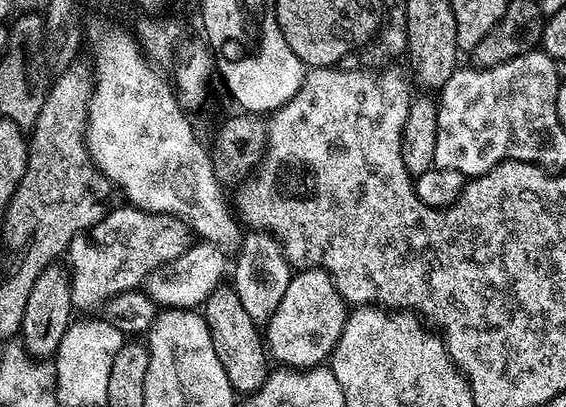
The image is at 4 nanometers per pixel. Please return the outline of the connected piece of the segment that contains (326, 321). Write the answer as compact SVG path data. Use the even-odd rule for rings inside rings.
M304 268L292 275L285 294L282 295L281 304L274 311L270 321L265 325L265 347L272 357L280 361L280 365L296 370L306 370L319 365L330 357L333 349L343 333L343 327L349 315L349 305L343 295L337 290L335 280L331 273L321 268Z

